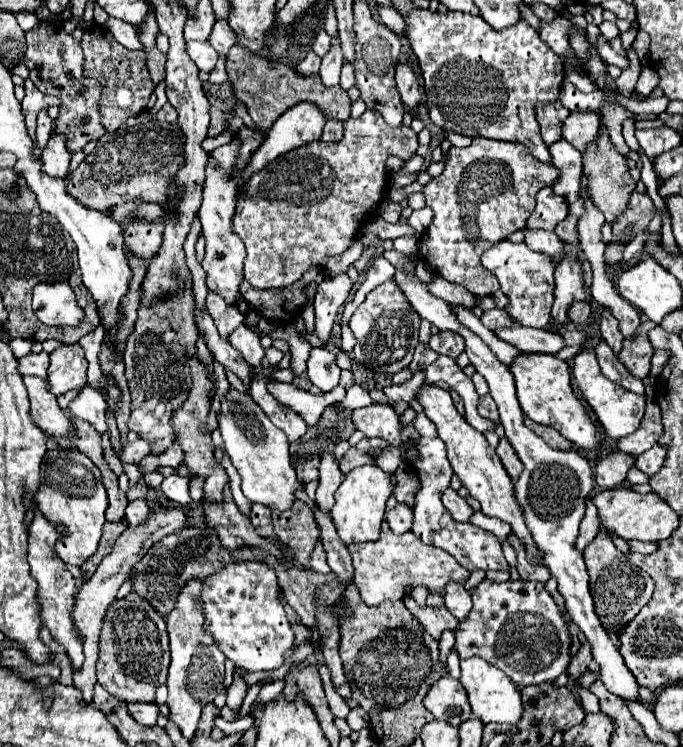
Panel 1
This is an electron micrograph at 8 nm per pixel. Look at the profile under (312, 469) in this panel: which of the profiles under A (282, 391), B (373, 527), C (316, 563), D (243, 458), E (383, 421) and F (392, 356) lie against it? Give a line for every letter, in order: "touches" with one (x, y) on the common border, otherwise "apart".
A: touches (321, 414)
B: apart
C: apart
D: touches (294, 465)
E: touches (352, 421)
F: apart

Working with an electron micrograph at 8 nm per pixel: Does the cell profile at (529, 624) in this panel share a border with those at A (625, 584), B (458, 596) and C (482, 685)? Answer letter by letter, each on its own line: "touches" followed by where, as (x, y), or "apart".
A: apart
B: touches (470, 609)
C: touches (494, 666)

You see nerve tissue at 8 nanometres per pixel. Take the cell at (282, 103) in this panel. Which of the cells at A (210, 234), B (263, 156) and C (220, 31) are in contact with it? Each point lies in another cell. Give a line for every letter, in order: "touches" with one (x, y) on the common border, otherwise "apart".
A: touches (236, 157)
B: touches (276, 120)
C: touches (230, 49)

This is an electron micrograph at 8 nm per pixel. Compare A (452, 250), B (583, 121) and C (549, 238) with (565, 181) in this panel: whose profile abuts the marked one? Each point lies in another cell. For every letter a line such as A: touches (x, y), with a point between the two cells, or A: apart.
A: touches (559, 172)
B: touches (572, 145)
C: apart

